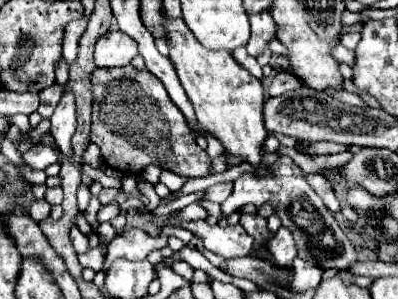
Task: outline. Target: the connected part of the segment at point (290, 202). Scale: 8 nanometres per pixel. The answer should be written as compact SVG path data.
M281 157L271 165L271 169L275 169L273 181L259 181L251 177L251 173L243 173L233 183L233 193L221 205L223 215L235 213L239 207L247 203L253 203L255 207L271 203L283 227L287 227L295 237L297 255L305 261L315 261L321 269L349 269L355 261L359 261L353 243L347 239L345 231L341 229L333 213L323 205L319 195L305 183L303 171L293 163L293 159Z

